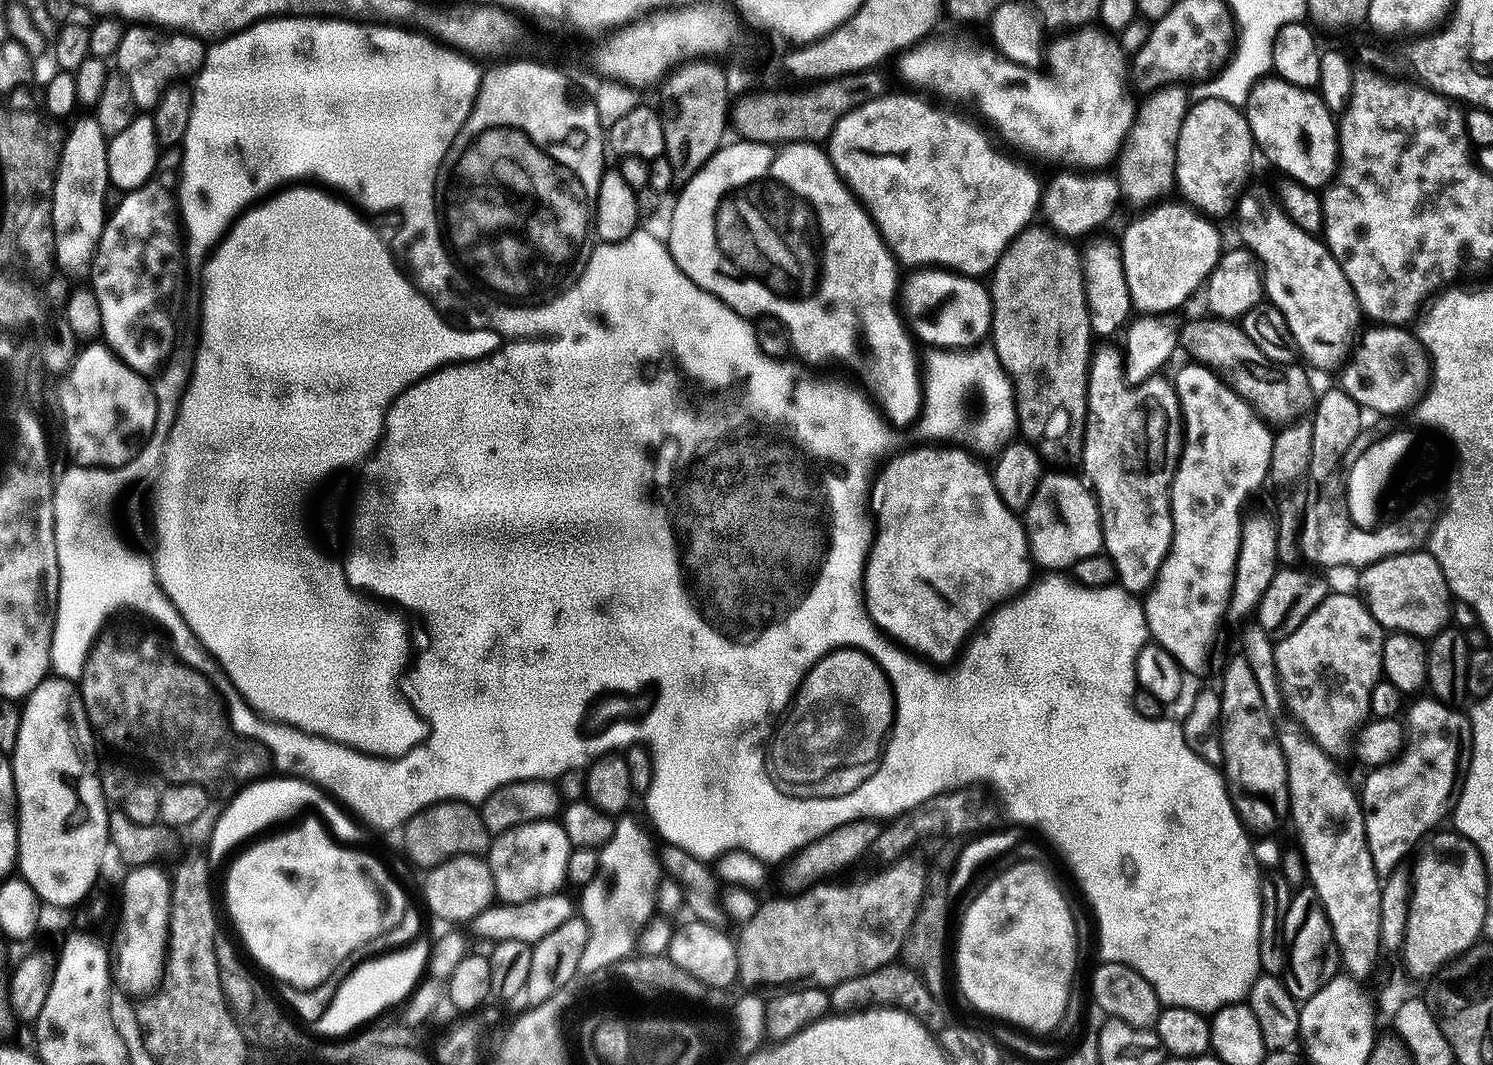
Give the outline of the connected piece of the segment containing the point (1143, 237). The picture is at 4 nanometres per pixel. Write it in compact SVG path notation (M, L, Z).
M1160 202L1149 207L1137 220L1132 220L1124 228L1124 237L1119 237L1120 257L1124 267L1126 286L1130 290L1132 307L1140 314L1168 314L1175 308L1183 309L1188 301L1201 291L1208 276L1216 269L1216 263L1222 255L1220 232L1213 221L1203 212L1196 211L1191 204L1168 204Z

